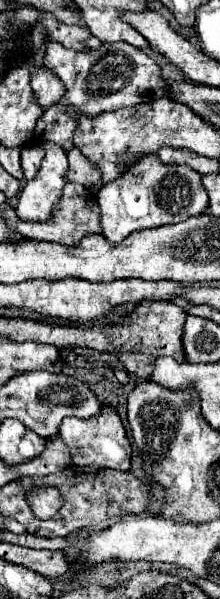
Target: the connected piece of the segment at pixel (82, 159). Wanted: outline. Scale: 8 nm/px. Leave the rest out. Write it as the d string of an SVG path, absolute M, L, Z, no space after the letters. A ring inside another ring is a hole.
M72 148L67 152L68 172L66 174L67 182L82 184L86 188L90 186L100 186L102 172L88 162L84 154L80 154L78 148Z

